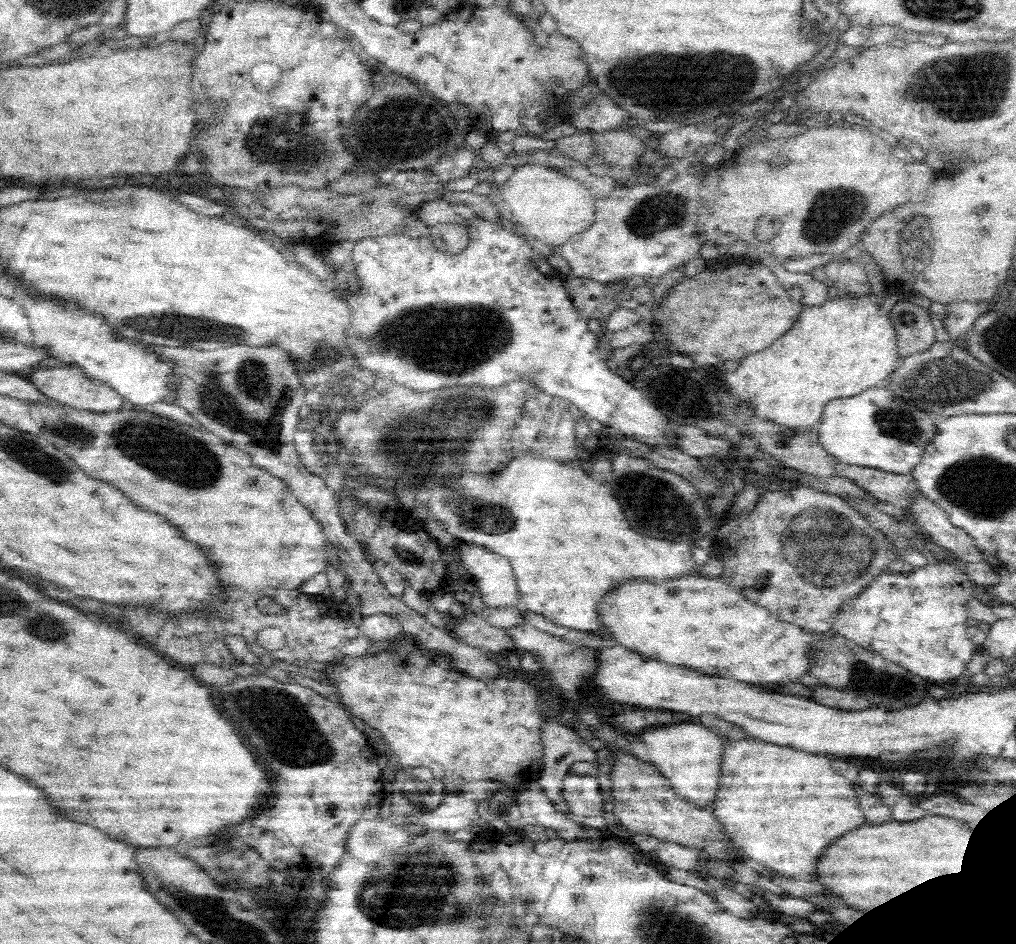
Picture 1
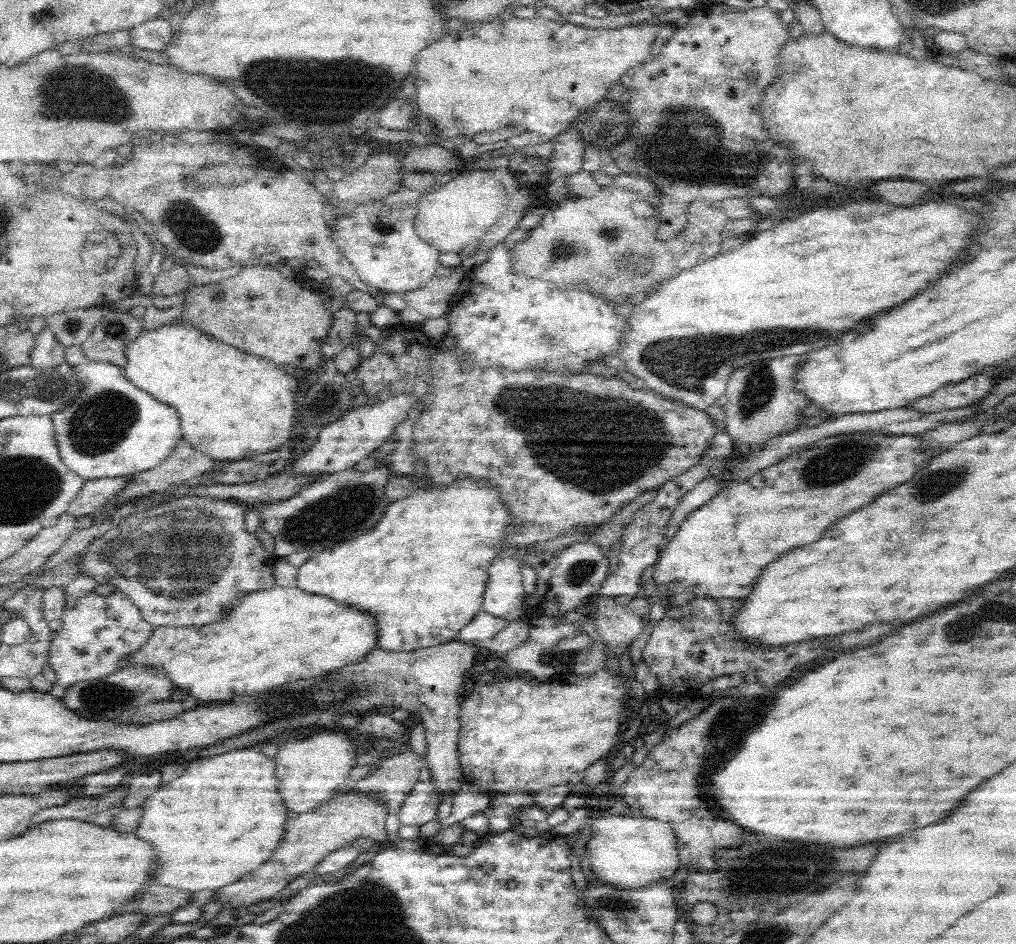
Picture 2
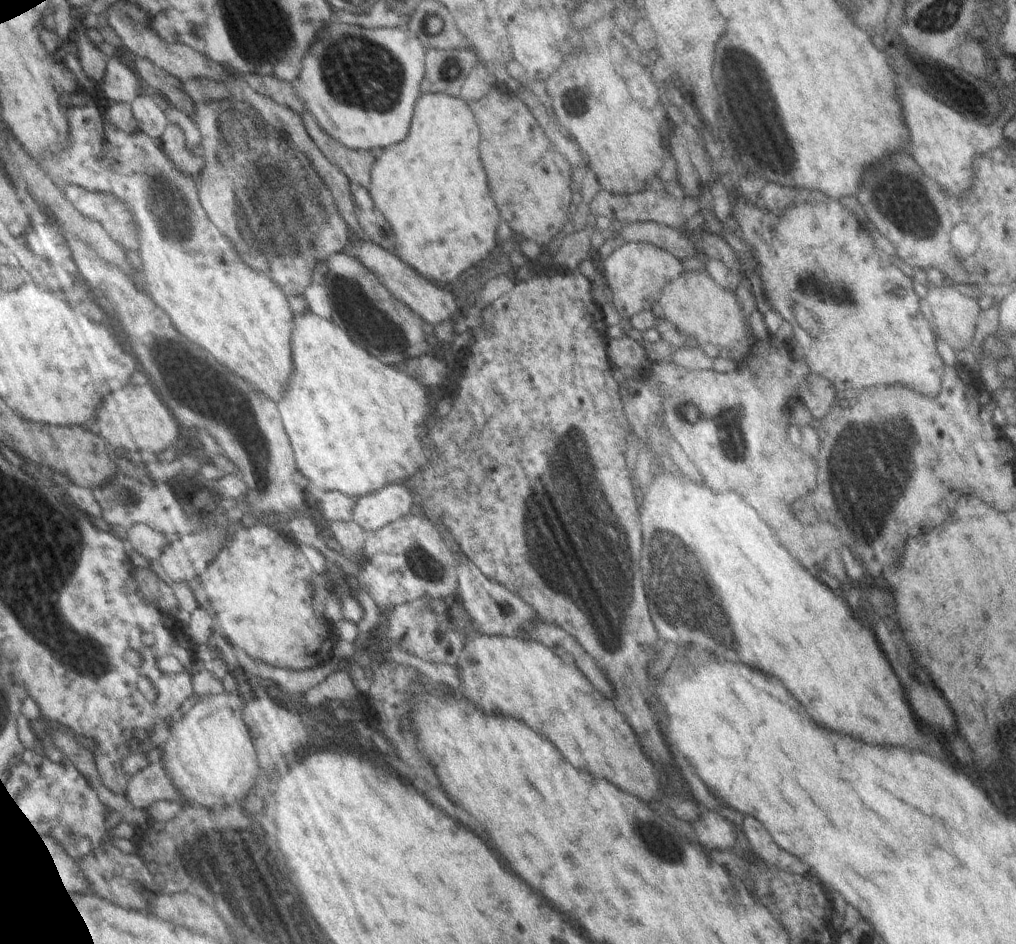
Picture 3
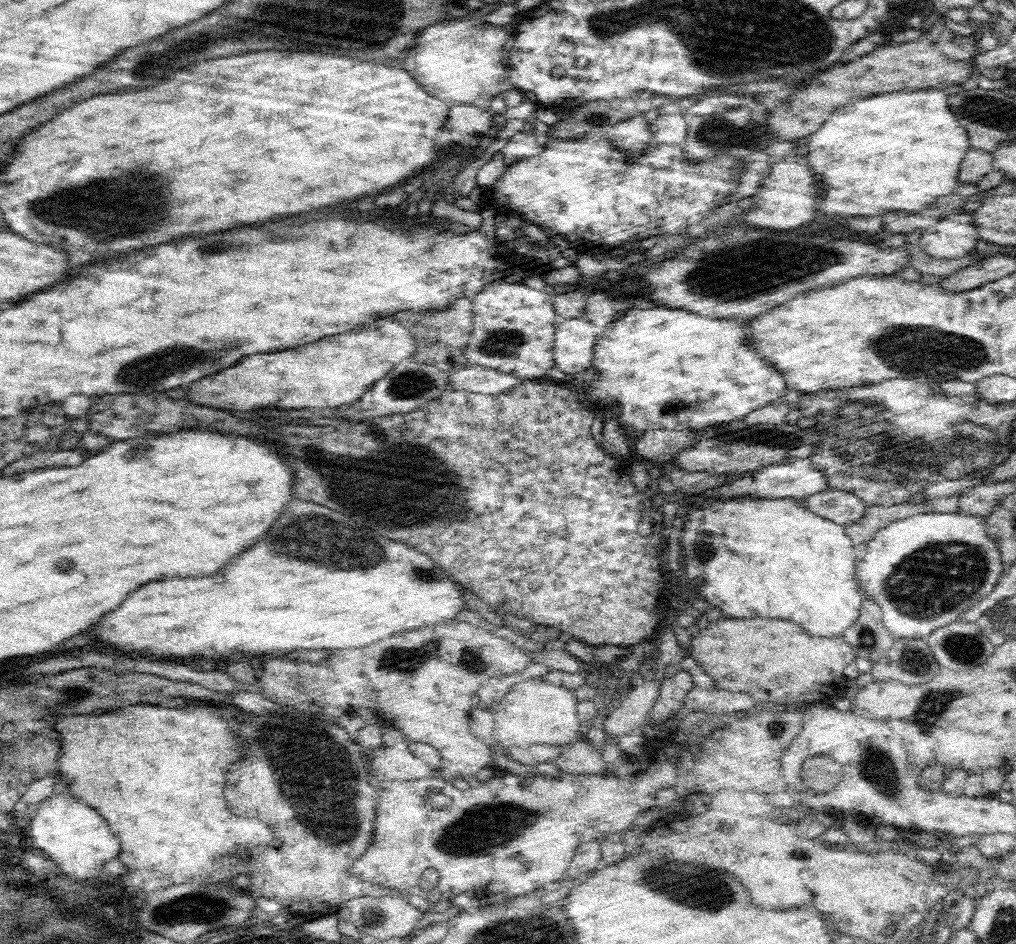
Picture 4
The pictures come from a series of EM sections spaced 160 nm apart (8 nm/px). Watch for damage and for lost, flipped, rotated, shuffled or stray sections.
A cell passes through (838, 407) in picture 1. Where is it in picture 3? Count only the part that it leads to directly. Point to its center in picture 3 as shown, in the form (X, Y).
(360, 84)

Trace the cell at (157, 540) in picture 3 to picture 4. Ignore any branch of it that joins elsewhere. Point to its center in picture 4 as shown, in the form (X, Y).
(670, 130)

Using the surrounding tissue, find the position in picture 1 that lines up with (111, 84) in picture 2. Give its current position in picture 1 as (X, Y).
(904, 84)

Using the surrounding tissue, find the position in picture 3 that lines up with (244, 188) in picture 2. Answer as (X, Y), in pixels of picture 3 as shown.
(644, 110)

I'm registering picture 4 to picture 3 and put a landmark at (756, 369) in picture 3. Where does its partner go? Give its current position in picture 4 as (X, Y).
(445, 735)

